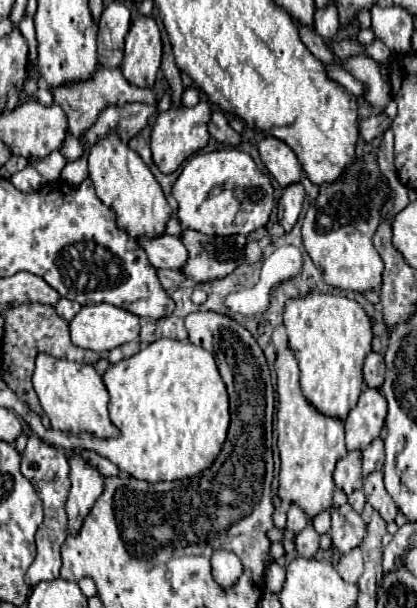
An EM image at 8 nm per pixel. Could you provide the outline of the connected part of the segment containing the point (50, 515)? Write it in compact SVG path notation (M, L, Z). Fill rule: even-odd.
M31 436L25 450L21 452L21 474L31 482L37 484L37 494L45 506L45 520L37 530L37 558L31 564L25 582L29 588L35 588L43 580L57 580L59 570L61 570L61 556L59 548L67 538L67 512L65 512L65 502L69 494L69 464L67 456L61 448L55 448L47 442L43 442L39 436Z

